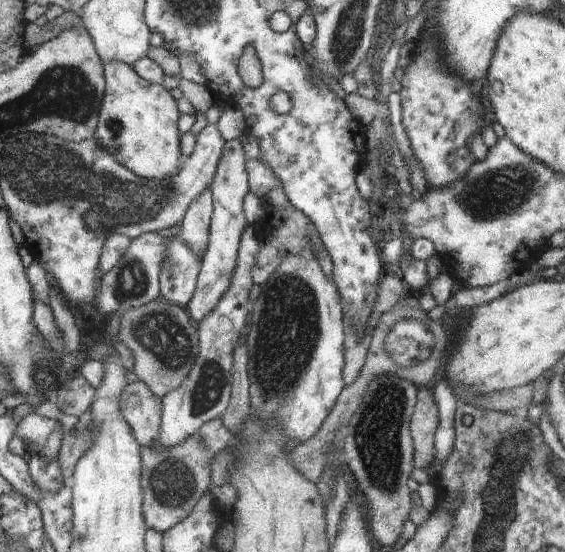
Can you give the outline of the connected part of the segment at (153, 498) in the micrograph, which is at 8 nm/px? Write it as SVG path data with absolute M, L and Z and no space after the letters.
M220 418L203 424L187 440L170 447L141 447L142 515L147 528L164 533L183 522L212 486L210 464L229 445L240 443L240 436L229 432Z

